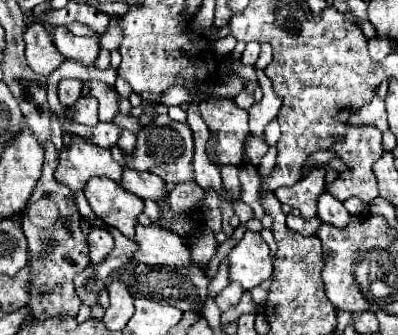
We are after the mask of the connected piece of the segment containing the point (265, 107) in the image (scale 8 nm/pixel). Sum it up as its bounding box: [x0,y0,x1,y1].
[248,70,282,136]

